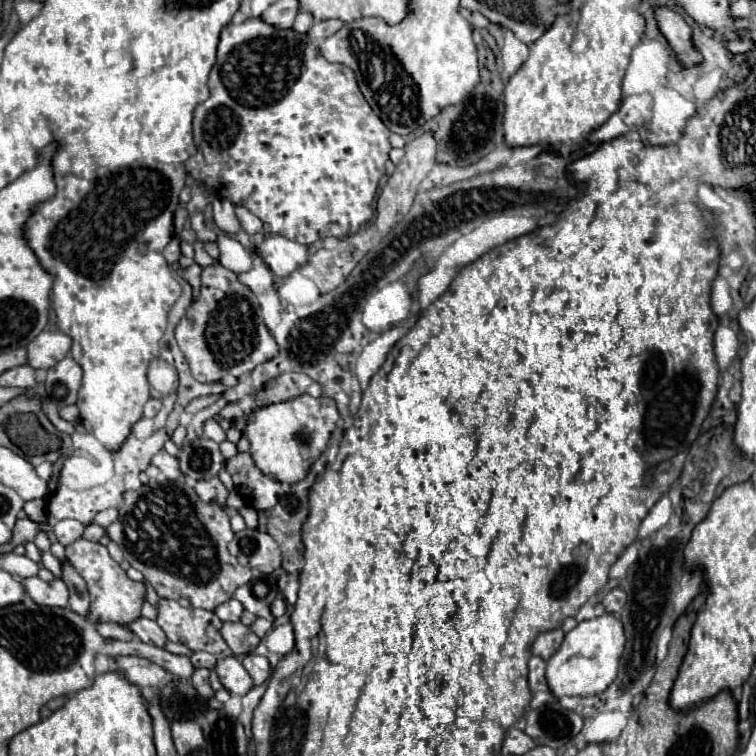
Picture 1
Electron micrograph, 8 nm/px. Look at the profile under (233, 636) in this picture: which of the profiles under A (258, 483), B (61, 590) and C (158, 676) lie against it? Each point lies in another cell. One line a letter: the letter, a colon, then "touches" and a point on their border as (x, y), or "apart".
A: apart
B: apart
C: apart

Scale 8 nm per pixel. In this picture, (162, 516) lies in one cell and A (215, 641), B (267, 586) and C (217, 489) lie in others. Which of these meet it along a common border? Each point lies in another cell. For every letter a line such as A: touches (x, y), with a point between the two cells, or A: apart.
A: touches (201, 608)
B: touches (241, 585)
C: touches (206, 502)

